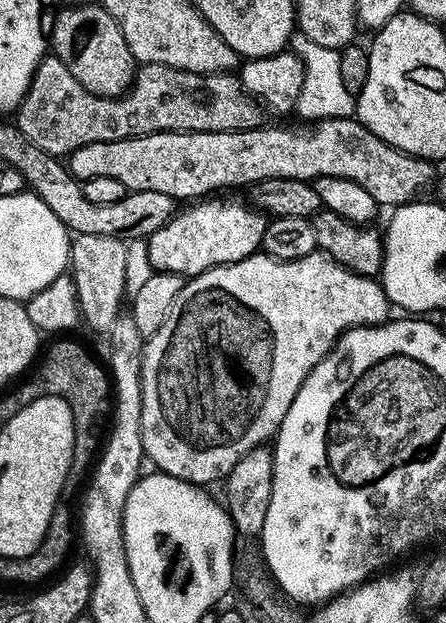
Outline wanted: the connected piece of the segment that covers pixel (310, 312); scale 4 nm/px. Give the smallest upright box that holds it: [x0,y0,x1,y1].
[141,250,389,486]

